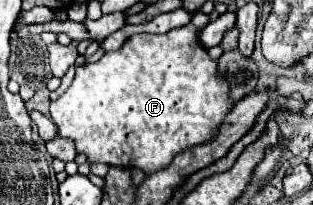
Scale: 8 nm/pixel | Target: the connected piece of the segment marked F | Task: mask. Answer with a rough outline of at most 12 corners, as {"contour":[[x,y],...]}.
{"contour":[[190,23],[76,67],[88,161],[150,175],[232,105]]}

